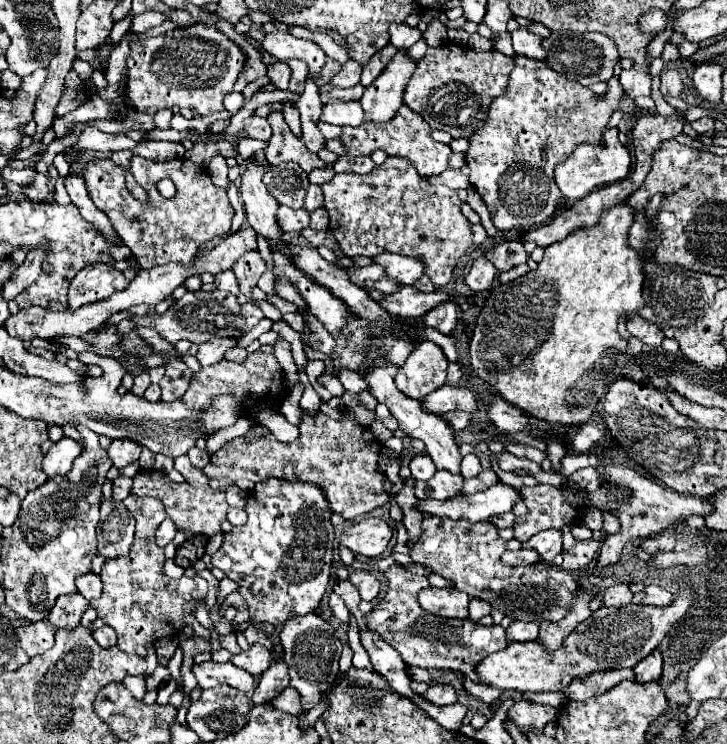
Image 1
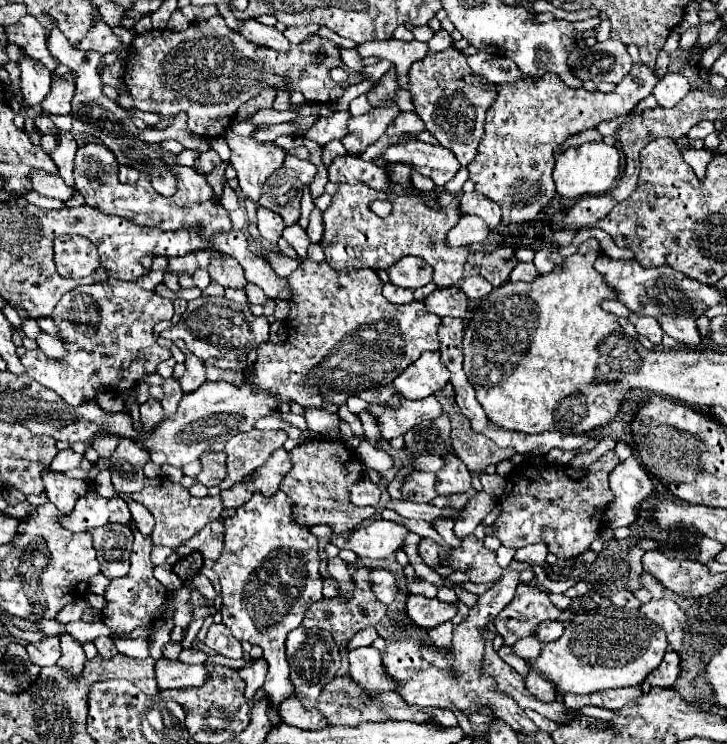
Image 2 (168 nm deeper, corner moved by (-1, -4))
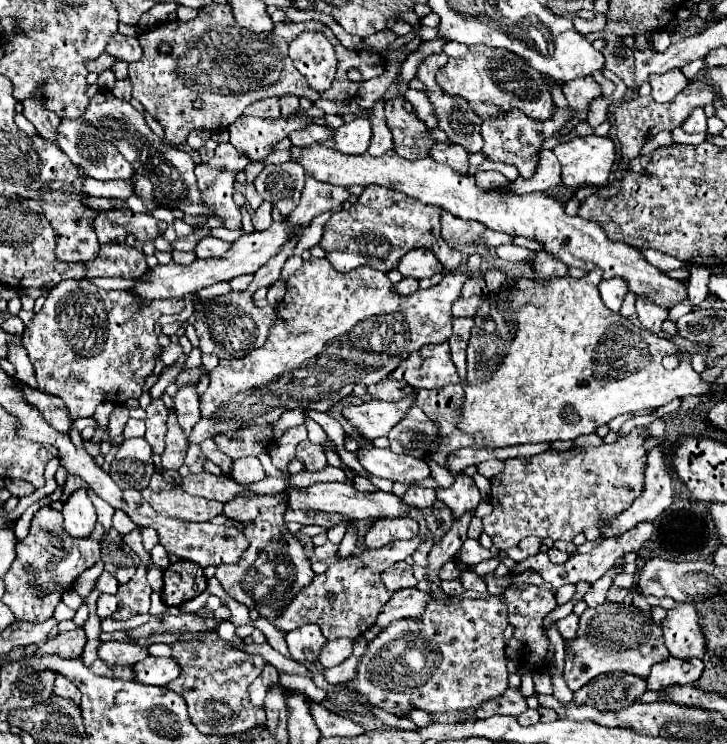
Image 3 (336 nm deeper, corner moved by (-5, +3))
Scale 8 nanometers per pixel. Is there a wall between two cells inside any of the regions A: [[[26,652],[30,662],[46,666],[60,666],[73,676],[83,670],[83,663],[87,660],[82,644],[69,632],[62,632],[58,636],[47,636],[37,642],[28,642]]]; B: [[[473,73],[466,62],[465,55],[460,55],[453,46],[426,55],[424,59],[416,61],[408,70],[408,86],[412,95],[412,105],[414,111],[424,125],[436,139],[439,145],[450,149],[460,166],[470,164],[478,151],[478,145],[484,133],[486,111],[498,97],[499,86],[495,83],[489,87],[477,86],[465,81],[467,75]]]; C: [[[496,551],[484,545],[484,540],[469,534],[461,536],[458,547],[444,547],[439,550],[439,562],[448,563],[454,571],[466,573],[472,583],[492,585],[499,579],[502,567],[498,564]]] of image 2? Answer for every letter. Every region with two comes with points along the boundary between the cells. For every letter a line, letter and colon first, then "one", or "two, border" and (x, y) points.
A: two, border (57, 636), (60, 644), (60, 655), (57, 658), (56, 665)
B: one
C: one

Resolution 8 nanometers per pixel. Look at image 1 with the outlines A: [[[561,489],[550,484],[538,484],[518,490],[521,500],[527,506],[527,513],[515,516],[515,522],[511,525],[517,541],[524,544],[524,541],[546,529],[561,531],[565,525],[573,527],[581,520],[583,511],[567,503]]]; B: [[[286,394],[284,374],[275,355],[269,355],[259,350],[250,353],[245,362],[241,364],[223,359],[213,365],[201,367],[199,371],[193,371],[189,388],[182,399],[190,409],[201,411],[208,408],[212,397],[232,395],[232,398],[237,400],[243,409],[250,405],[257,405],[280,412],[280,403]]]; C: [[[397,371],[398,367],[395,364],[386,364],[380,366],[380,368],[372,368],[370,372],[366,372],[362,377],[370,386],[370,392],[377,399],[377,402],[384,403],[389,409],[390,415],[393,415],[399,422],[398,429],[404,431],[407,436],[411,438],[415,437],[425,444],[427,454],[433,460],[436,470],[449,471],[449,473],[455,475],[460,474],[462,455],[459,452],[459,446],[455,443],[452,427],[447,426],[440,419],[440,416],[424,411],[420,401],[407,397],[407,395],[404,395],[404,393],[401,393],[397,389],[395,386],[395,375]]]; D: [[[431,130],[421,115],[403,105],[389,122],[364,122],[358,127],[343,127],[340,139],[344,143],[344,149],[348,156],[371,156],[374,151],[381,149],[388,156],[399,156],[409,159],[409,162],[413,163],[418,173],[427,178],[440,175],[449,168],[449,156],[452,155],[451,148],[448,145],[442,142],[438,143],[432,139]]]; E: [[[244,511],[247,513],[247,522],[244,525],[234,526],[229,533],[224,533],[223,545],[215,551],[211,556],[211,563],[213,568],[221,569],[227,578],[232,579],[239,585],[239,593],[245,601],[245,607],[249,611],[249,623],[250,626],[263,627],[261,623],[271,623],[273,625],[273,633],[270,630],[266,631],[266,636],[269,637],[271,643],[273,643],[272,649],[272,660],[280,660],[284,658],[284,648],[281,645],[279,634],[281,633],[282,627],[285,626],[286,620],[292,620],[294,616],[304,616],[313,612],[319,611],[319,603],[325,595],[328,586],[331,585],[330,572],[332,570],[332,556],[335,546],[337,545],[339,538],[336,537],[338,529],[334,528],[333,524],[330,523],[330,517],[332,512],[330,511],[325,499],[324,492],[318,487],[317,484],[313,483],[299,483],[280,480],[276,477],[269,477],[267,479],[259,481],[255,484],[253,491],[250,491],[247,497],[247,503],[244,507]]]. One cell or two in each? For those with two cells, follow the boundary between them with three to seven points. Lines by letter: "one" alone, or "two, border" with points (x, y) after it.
A: one
B: one
C: one
D: one
E: one

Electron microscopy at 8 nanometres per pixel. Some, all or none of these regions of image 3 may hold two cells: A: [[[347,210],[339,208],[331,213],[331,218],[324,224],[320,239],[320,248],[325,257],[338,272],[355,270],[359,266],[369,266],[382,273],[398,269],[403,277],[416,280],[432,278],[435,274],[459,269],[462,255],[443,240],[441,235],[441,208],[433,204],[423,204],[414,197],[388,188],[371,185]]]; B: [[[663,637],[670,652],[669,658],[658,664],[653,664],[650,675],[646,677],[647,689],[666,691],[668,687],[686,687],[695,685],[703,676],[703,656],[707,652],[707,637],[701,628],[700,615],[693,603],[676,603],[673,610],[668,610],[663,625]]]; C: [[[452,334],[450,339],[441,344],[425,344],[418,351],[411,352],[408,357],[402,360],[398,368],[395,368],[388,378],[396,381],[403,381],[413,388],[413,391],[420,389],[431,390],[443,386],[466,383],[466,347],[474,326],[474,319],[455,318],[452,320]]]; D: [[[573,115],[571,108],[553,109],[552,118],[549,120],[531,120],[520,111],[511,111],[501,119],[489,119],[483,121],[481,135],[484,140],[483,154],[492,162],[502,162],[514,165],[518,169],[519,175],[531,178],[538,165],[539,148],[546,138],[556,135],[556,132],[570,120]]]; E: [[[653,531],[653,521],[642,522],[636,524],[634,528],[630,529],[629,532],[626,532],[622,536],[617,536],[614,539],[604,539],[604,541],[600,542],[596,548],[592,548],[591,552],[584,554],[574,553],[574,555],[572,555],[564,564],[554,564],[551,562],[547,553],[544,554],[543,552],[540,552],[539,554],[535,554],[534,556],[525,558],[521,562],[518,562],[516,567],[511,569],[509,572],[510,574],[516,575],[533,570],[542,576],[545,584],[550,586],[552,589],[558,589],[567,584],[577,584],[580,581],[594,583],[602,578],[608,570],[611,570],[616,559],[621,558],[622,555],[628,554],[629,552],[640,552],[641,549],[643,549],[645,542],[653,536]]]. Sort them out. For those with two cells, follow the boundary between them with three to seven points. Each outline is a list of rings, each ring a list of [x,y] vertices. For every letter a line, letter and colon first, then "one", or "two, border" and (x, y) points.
A: two, border (397, 267), (399, 260), (410, 249), (427, 247), (435, 253), (444, 271)
B: two, border (670, 655), (680, 659), (694, 657), (701, 659)
C: two, border (448, 341), (450, 357), (461, 383)
D: one
E: one

